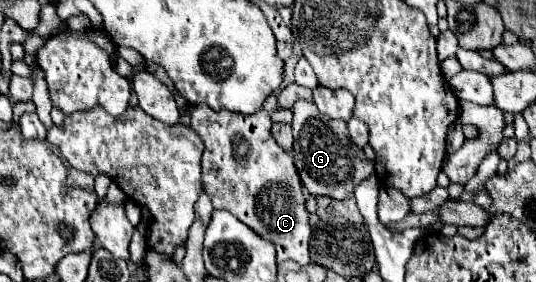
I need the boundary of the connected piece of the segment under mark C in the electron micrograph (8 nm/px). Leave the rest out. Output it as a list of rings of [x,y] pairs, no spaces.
[[[187,104],[185,112],[191,118],[191,128],[201,136],[205,142],[203,150],[203,188],[213,200],[213,208],[227,210],[243,224],[253,228],[259,236],[269,240],[277,248],[277,262],[295,260],[299,264],[309,264],[309,240],[311,240],[311,226],[309,226],[309,212],[305,208],[303,184],[301,176],[297,176],[297,168],[293,158],[273,140],[271,126],[273,120],[265,108],[257,110],[255,114],[235,114],[229,110],[211,110],[207,104]]]

